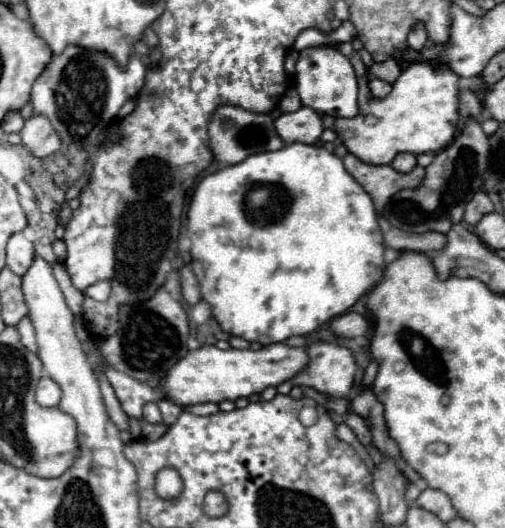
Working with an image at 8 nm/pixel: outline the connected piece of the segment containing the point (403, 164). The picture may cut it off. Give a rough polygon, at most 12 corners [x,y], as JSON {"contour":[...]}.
{"contour":[[399,153],[391,167],[399,173],[409,173],[417,165],[411,153]]}

